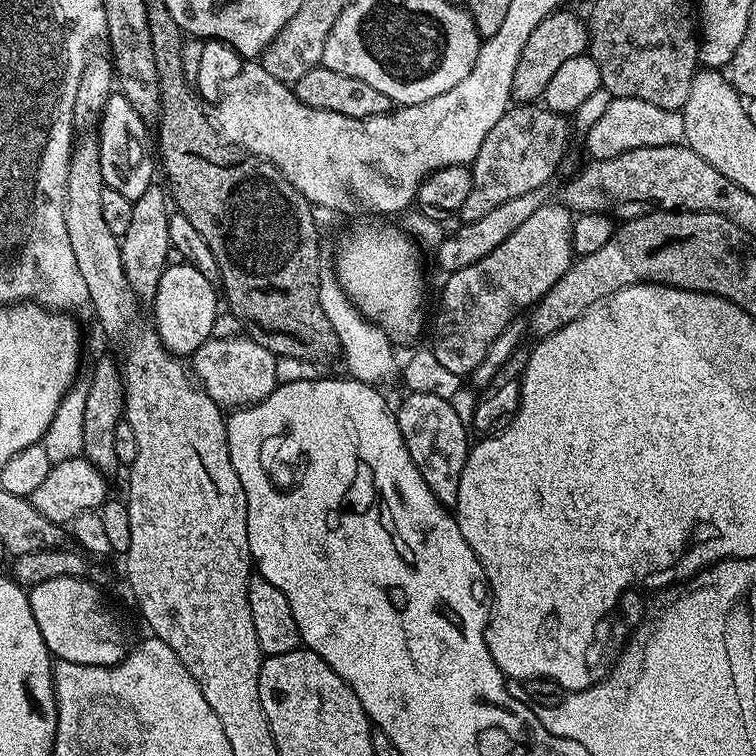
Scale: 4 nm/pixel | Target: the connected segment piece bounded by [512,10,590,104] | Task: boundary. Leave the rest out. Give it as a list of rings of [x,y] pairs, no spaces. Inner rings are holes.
[[[557,10],[534,28],[530,34],[526,47],[522,50],[522,58],[519,59],[518,67],[514,72],[512,83],[513,99],[517,103],[531,103],[537,101],[544,93],[552,76],[558,68],[570,60],[587,51],[590,44],[590,30],[587,23],[565,10]]]

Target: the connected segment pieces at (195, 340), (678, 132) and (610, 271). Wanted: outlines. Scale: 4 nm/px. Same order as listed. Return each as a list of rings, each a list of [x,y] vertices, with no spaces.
[[[174,262],[165,269],[152,307],[160,340],[172,355],[189,357],[210,338],[215,316],[220,312],[220,300],[217,289],[215,292],[214,288],[213,281],[187,262]]]
[[[612,98],[602,118],[587,129],[588,152],[592,160],[614,158],[623,152],[654,146],[679,144],[684,139],[684,117],[677,110],[666,110],[634,98]]]
[[[647,212],[645,216],[625,220],[613,231],[610,242],[606,242],[602,250],[579,257],[536,302],[531,311],[535,335],[549,336],[574,322],[599,300],[635,284],[665,284],[686,292],[721,296],[724,288],[720,288],[720,280],[716,280],[716,260],[728,256],[728,240],[740,244],[736,223],[716,212]]]

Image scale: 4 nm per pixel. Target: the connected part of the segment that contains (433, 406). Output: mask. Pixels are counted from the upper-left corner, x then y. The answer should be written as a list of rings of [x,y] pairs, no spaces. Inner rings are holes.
[[[411,391],[406,396],[400,408],[395,409],[398,430],[402,434],[406,450],[437,503],[445,509],[455,509],[458,482],[462,478],[462,470],[470,451],[469,429],[466,424],[464,429],[464,424],[456,413],[456,404],[452,400]]]

